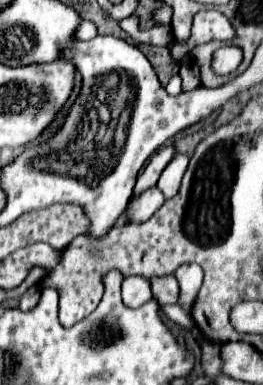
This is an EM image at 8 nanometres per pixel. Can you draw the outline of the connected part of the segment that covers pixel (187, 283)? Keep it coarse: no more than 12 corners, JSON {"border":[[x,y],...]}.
{"border":[[194,263],[174,271],[178,305],[190,313],[202,287],[202,269]]}

